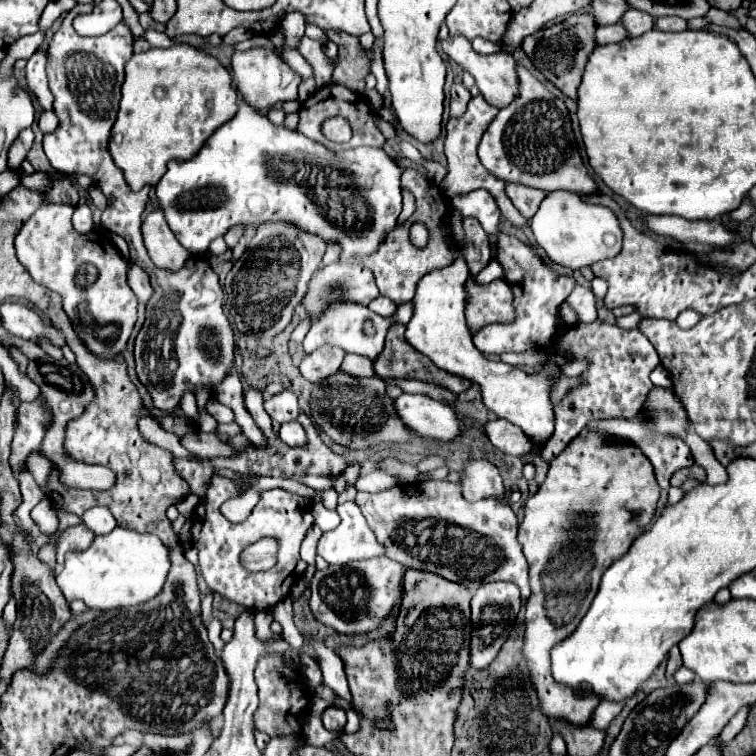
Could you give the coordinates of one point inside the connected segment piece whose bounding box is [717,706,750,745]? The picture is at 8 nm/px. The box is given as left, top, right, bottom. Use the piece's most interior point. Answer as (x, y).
(736, 725)

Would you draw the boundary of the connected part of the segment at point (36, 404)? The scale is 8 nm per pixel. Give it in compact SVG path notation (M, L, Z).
M38 396L34 402L22 402L18 408L18 428L12 440L12 456L10 464L14 474L20 474L26 468L26 458L30 454L42 454L42 440L46 434L46 426L52 424L52 412L44 408L46 400Z

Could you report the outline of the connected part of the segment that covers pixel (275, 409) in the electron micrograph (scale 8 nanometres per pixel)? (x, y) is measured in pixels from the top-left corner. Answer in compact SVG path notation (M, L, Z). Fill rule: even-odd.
M284 390L284 392L276 394L276 396L272 396L270 400L266 400L264 402L264 408L266 408L268 416L272 420L276 420L278 424L296 420L298 414L300 414L300 406L298 406L296 394L290 392L290 390Z

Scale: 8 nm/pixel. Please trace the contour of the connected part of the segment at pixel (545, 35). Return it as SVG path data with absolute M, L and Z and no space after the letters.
M582 12L582 14L574 14L562 22L556 22L554 26L548 28L540 28L534 36L526 36L526 40L522 42L524 52L528 54L528 58L534 62L534 66L556 86L560 88L568 98L576 100L578 98L578 86L584 74L584 66L590 58L590 54L594 52L594 48L598 46L594 40L594 32L596 32L596 20L592 14Z

